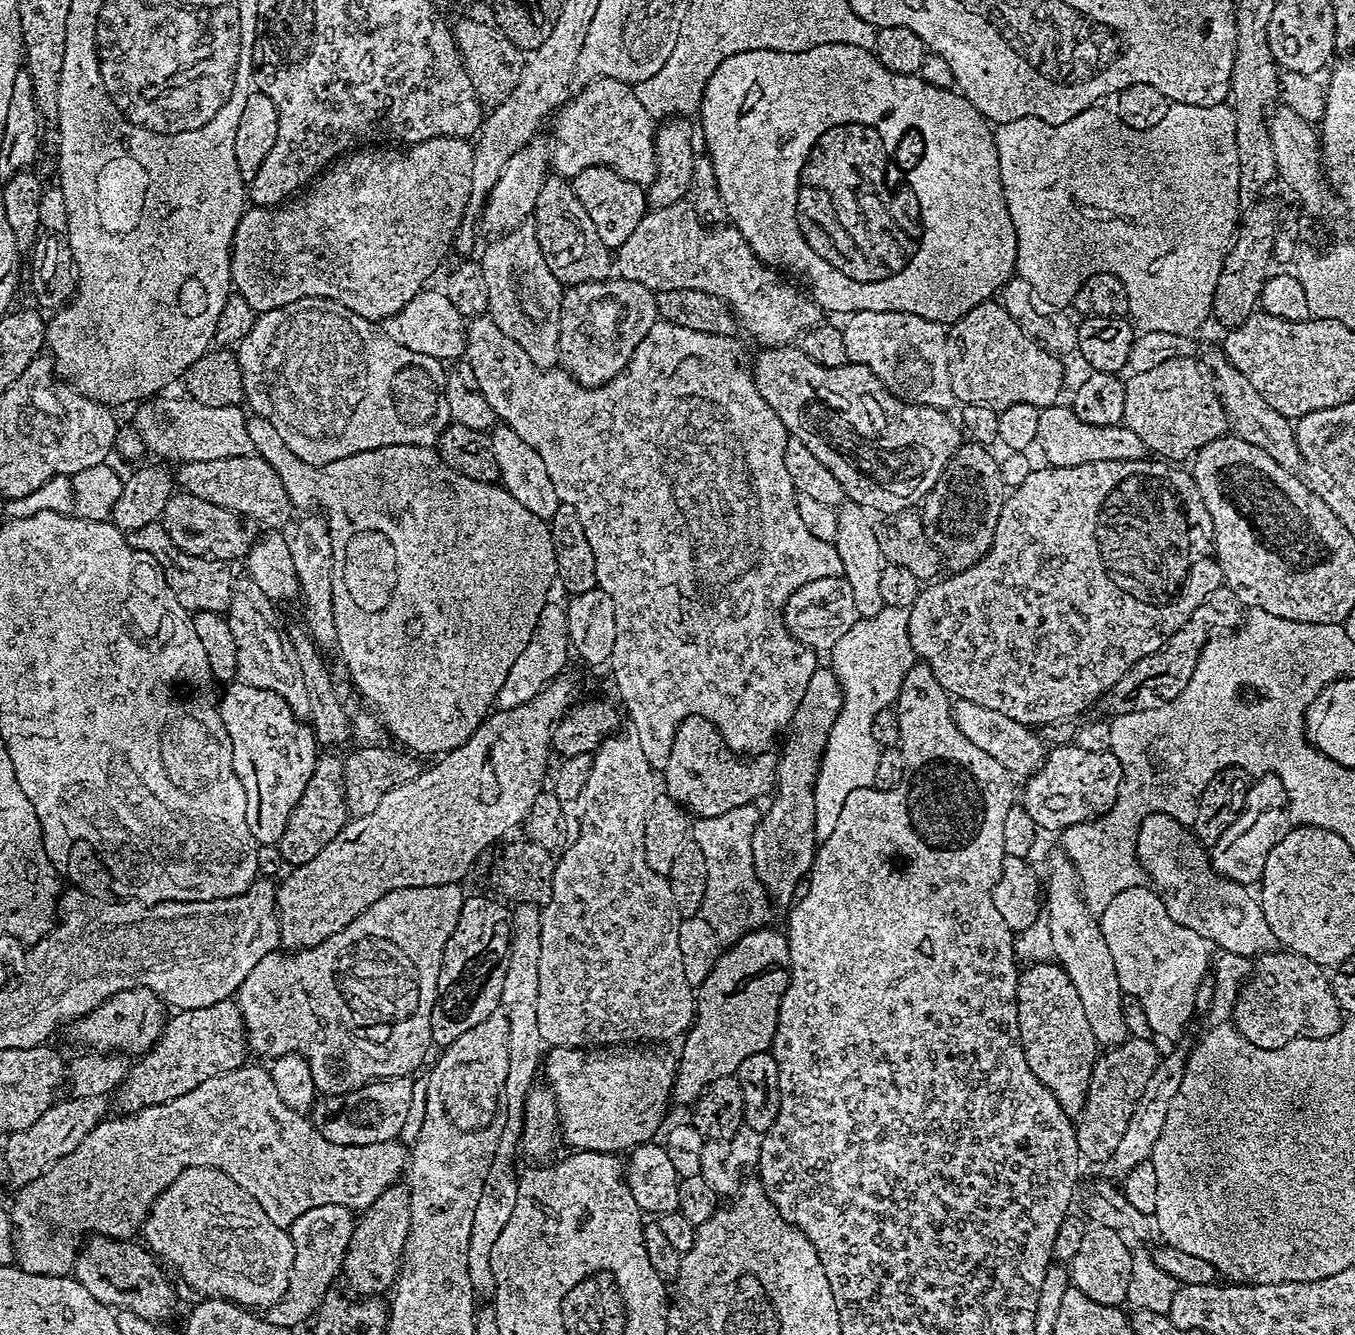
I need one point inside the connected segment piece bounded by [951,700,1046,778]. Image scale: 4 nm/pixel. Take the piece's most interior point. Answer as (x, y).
(1015, 747)

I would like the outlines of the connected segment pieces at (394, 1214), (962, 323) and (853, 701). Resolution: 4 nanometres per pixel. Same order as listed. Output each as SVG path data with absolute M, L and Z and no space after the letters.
M397 1182L382 1190L382 1194L359 1213L350 1246L344 1255L342 1280L348 1283L347 1291L360 1298L380 1298L383 1292L391 1293L400 1274L409 1234L410 1190L407 1183Z
M995 299L985 300L974 306L962 319L955 320L947 329L944 337L944 353L948 359L948 377L950 390L961 405L989 407L997 414L1006 410L1006 406L1029 404L1035 408L1051 408L1060 396L1060 387L1064 384L1064 368L1060 365L1059 355L1047 352L1006 314L1004 305Z
M883 608L878 610L878 614L873 616L866 616L857 619L854 626L850 626L850 630L846 630L846 634L842 634L842 638L838 638L838 642L834 642L832 651L830 653L830 667L832 673L838 678L840 683L840 689L842 689L842 710L838 710L838 718L834 718L834 726L830 730L828 735L828 741L824 747L824 762L822 765L822 788L828 792L837 792L840 800L845 800L849 794L854 794L856 790L862 790L863 788L872 787L874 782L874 774L878 770L878 758L881 754L881 747L878 742L874 742L874 734L872 733L872 727L874 726L874 717L882 710L892 708L896 702L896 695L900 693L900 687L902 686L902 678L906 678L906 674L912 668L912 665L917 663L916 651L910 646L910 638L908 637L908 609L907 608Z

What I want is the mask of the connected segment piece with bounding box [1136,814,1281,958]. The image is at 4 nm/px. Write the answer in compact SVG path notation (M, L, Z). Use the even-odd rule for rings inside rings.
M1164 814L1148 815L1137 832L1136 855L1174 922L1201 934L1223 952L1255 958L1281 949L1253 891L1217 875L1209 851L1191 829L1176 819Z

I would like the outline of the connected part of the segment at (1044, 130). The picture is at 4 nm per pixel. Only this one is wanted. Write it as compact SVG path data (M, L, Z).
M1169 103L1164 109L1162 118L1154 126L1150 126L1146 130L1134 130L1130 126L1126 126L1120 120L1116 119L1111 111L1108 112L1104 106L1093 106L1082 110L1082 114L1078 114L1074 118L1070 118L1070 122L1062 122L1061 124L1047 124L1038 118L1018 118L1014 122L1006 122L1005 124L995 125L994 137L996 140L998 174L1002 190L1004 191L1004 201L1006 202L1006 210L1010 214L1010 222L1013 223L1013 230L1016 232L1016 272L1026 282L1030 282L1030 286L1038 294L1042 294L1042 298L1046 298L1046 302L1050 302L1054 307L1064 310L1069 307L1074 298L1074 294L1078 290L1078 286L1082 286L1082 282L1086 278L1090 278L1090 274L1095 272L1109 272L1114 274L1122 282L1122 286L1126 290L1126 298L1128 299L1127 315L1130 317L1131 323L1135 325L1140 332L1153 332L1154 330L1162 330L1162 334L1178 334L1179 336L1187 336L1195 333L1195 328L1203 322L1204 319L1209 319L1212 311L1213 290L1220 265L1218 263L1218 253L1216 251L1223 249L1225 245L1220 241L1220 238L1226 238L1226 234L1233 234L1237 228L1238 218L1220 218L1220 112L1227 110L1227 103L1217 104L1215 108L1204 106L1203 108L1191 108L1189 104L1174 104Z

